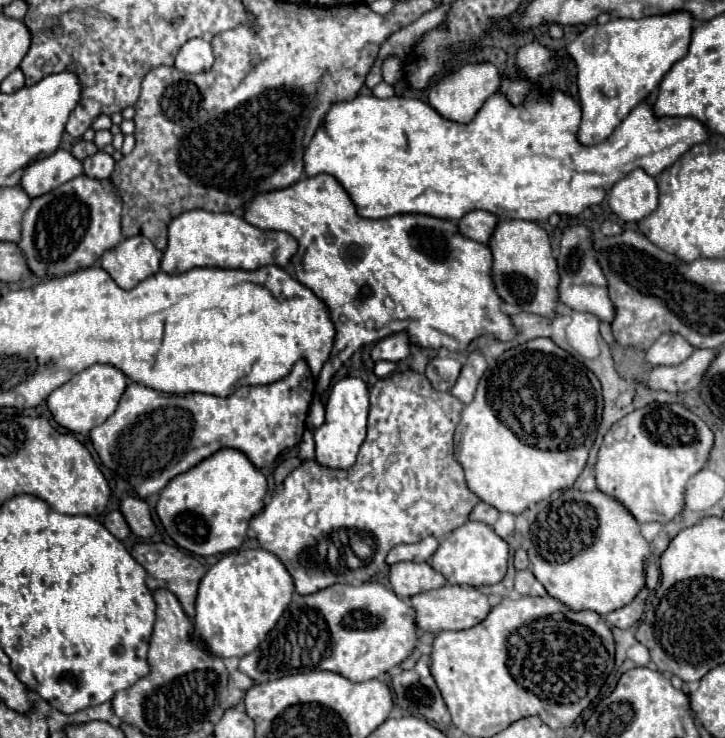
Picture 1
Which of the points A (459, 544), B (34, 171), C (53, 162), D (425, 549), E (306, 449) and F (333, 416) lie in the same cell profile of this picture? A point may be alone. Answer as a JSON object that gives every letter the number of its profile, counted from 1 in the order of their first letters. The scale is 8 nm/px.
{"A":1,"B":2,"C":2,"D":3,"E":4,"F":5}

